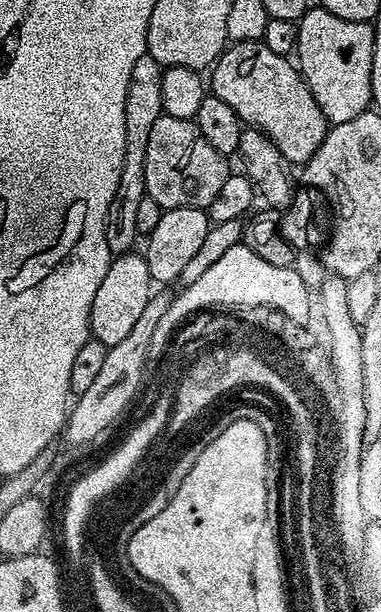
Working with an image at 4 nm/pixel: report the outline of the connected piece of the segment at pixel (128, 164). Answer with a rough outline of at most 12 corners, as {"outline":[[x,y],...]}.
{"outline":[[147,53],[126,88],[126,156],[104,219],[113,256],[138,241],[146,140],[165,67]]}

